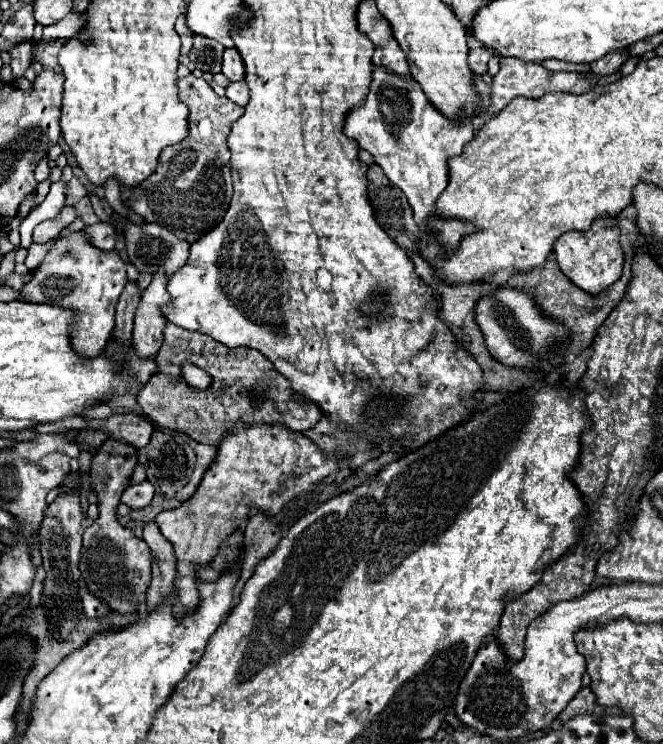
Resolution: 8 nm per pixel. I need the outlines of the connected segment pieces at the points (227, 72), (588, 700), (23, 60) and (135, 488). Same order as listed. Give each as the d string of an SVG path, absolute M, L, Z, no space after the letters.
M226 48L226 50L224 50L222 74L228 78L228 82L238 82L238 80L242 80L242 78L244 78L242 56L238 54L238 50L236 50L236 48Z
M580 688L578 694L570 700L570 704L564 708L564 712L560 714L560 720L566 722L576 714L584 714L584 712L592 712L592 714L600 714L604 712L604 708L594 704L594 694L590 688Z
M32 42L28 44L18 44L9 51L12 54L12 74L14 74L14 80L16 82L18 78L24 76L24 72L30 68L32 64Z
M144 480L144 482L132 484L132 486L128 486L128 488L124 490L122 502L128 504L132 510L136 510L136 508L148 506L150 500L152 500L152 496L154 496L154 484L148 482L148 480Z

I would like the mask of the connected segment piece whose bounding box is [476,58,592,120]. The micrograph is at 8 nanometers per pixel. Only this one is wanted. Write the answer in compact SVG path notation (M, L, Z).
M500 58L500 72L492 76L490 84L490 108L480 110L476 116L484 120L490 114L500 112L512 98L516 96L526 96L526 98L542 98L548 92L574 92L582 94L590 90L590 80L582 80L582 74L578 72L550 72L542 64L536 62L524 62L518 58Z

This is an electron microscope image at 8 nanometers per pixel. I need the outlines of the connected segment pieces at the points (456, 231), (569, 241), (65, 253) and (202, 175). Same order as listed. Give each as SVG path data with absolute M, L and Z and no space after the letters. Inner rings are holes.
M374 66L372 72L372 84L370 84L370 92L366 96L366 100L358 106L352 108L346 118L344 118L344 134L354 138L358 142L360 148L368 150L374 156L374 162L384 170L384 174L390 178L390 182L394 182L398 188L402 188L402 192L406 194L412 210L414 210L414 218L416 224L420 228L428 228L436 234L436 238L450 250L454 250L462 236L470 234L474 230L474 226L464 224L464 222L454 222L454 220L434 220L430 218L434 212L434 202L440 196L440 192L446 188L448 184L448 164L446 160L450 156L456 156L462 152L464 144L472 140L474 136L474 128L472 128L472 118L470 116L460 116L456 120L446 118L422 92L420 84L412 78L412 76L402 76L402 74L394 74L388 68L380 68Z
M600 216L592 222L592 228L584 232L570 230L562 234L554 244L554 254L558 260L560 270L582 290L590 294L598 294L606 290L610 284L614 284L622 274L622 246L620 246L620 228L618 218L612 216Z
M66 226L54 240L44 262L34 270L30 282L26 282L20 290L20 296L26 302L46 302L78 310L80 316L74 320L72 328L74 346L82 356L98 356L98 352L106 346L106 340L112 336L116 302L126 284L126 264L118 250L100 250L90 242L86 230L70 230L70 226Z
M194 74L178 80L178 98L190 110L188 136L180 144L174 144L174 156L166 162L158 162L152 176L132 188L120 186L120 194L122 202L128 206L132 206L138 196L142 196L142 200L150 200L150 222L166 226L180 240L192 244L208 234L228 210L232 180L226 140L232 124L244 114L244 108L230 102L226 96L216 96L210 84Z

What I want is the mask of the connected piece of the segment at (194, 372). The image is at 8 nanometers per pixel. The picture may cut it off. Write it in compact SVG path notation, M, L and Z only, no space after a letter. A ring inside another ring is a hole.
M184 362L182 364L182 374L180 374L180 382L184 382L188 388L192 390L200 390L200 392L206 392L210 386L212 386L212 376L198 368L196 364L192 362Z

